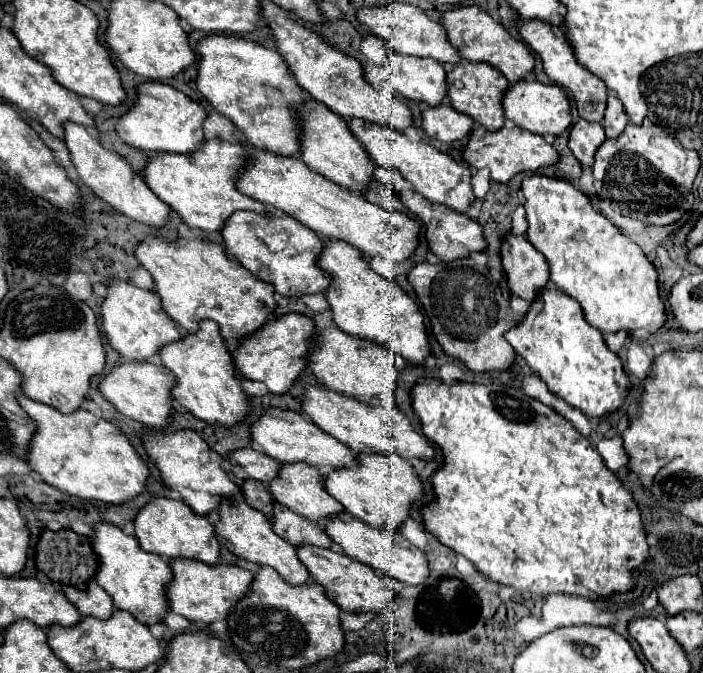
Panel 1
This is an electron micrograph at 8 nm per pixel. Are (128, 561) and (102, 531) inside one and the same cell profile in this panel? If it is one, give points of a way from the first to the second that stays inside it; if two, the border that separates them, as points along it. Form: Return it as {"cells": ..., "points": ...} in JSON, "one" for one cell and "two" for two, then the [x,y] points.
{"cells":"one","points":[[125,562]]}

